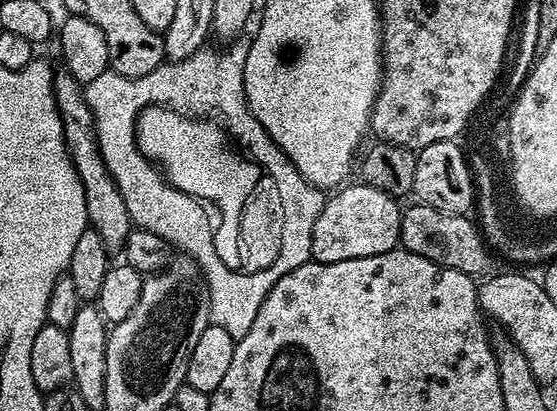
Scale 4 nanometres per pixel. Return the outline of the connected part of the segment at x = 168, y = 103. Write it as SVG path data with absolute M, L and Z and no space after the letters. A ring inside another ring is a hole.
M230 42L226 46L229 47L226 51L202 49L186 59L166 61L151 73L147 73L147 77L139 77L138 79L128 79L122 75L116 75L111 70L104 71L102 75L95 77L95 81L84 84L83 87L85 100L93 114L93 123L97 126L97 144L101 150L101 156L115 181L115 185L119 187L119 193L123 193L123 201L127 201L127 213L133 219L134 228L145 227L147 233L155 233L155 237L162 239L170 248L176 249L178 247L176 249L178 252L188 255L201 266L201 272L209 283L209 318L219 325L219 329L227 329L227 333L231 333L231 337L236 340L241 339L243 333L247 333L247 329L251 329L251 321L255 321L255 313L259 313L259 305L263 305L263 301L267 297L267 293L271 293L275 281L279 281L279 277L291 273L291 269L299 269L299 265L310 262L311 229L315 229L315 217L319 217L319 213L323 213L323 205L327 198L326 192L322 188L311 186L301 176L299 169L295 169L295 165L291 165L291 161L278 149L273 138L265 132L263 125L259 125L259 121L251 113L249 103L245 100L245 86L243 85L243 69L245 68L245 58L249 52L249 43L241 42ZM263 179L269 179L269 181L281 185L281 197L285 199L287 209L291 211L291 225L289 225L289 231L285 233L285 245L283 245L281 257L277 259L273 269L265 267L265 269L261 269L261 275L237 277L237 273L241 269L237 227L239 227L239 223L243 223L243 219L241 219L243 203L247 201L249 193L259 183L263 183Z

